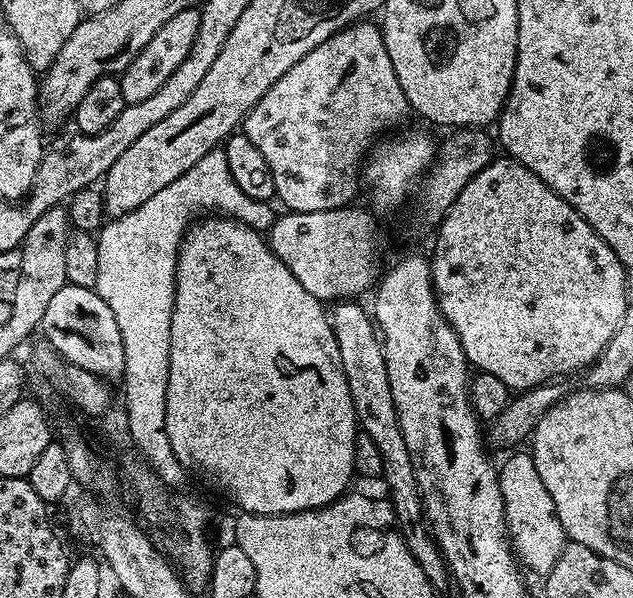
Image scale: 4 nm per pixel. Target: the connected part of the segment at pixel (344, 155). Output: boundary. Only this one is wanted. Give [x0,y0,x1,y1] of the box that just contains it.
[241,23,411,212]

